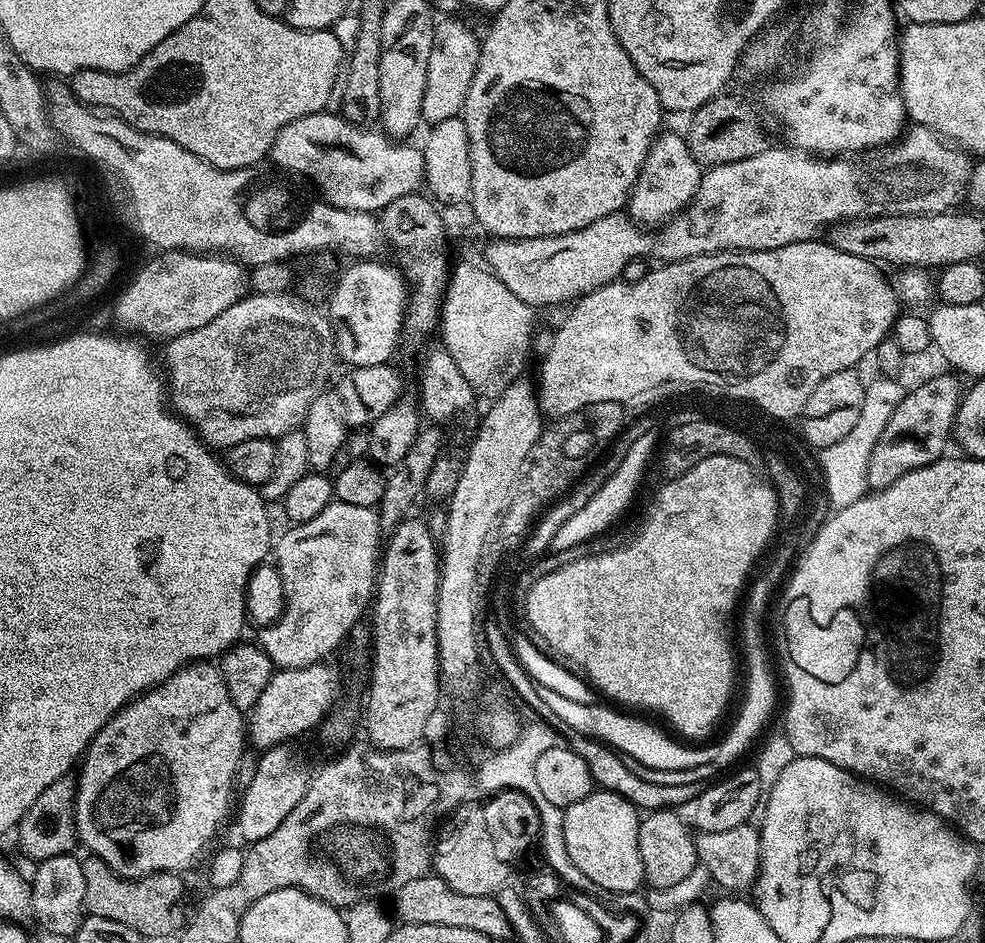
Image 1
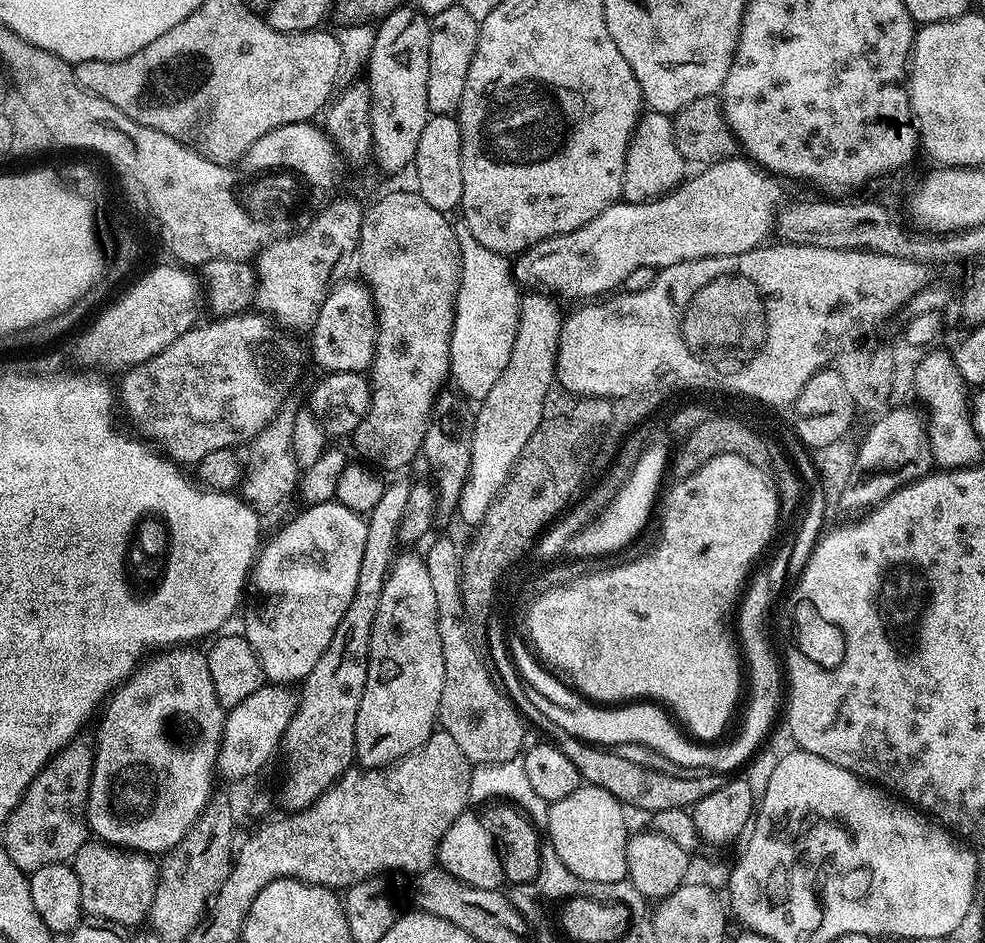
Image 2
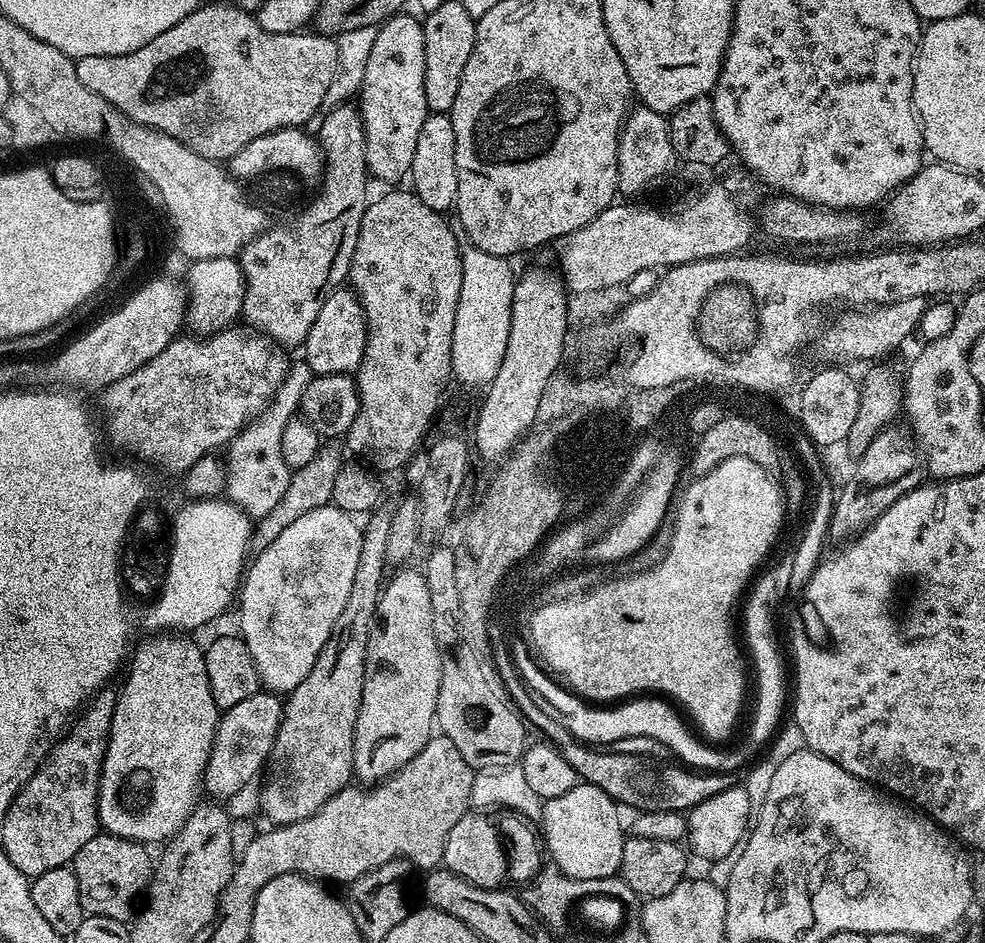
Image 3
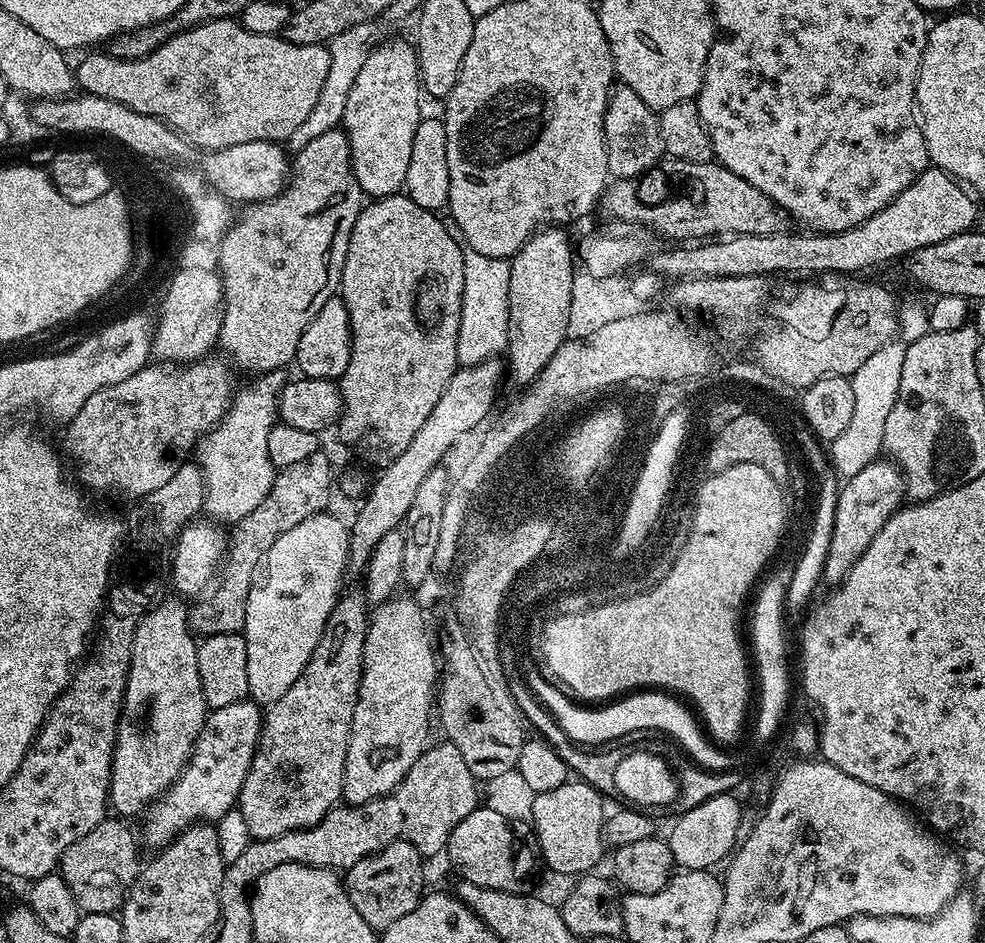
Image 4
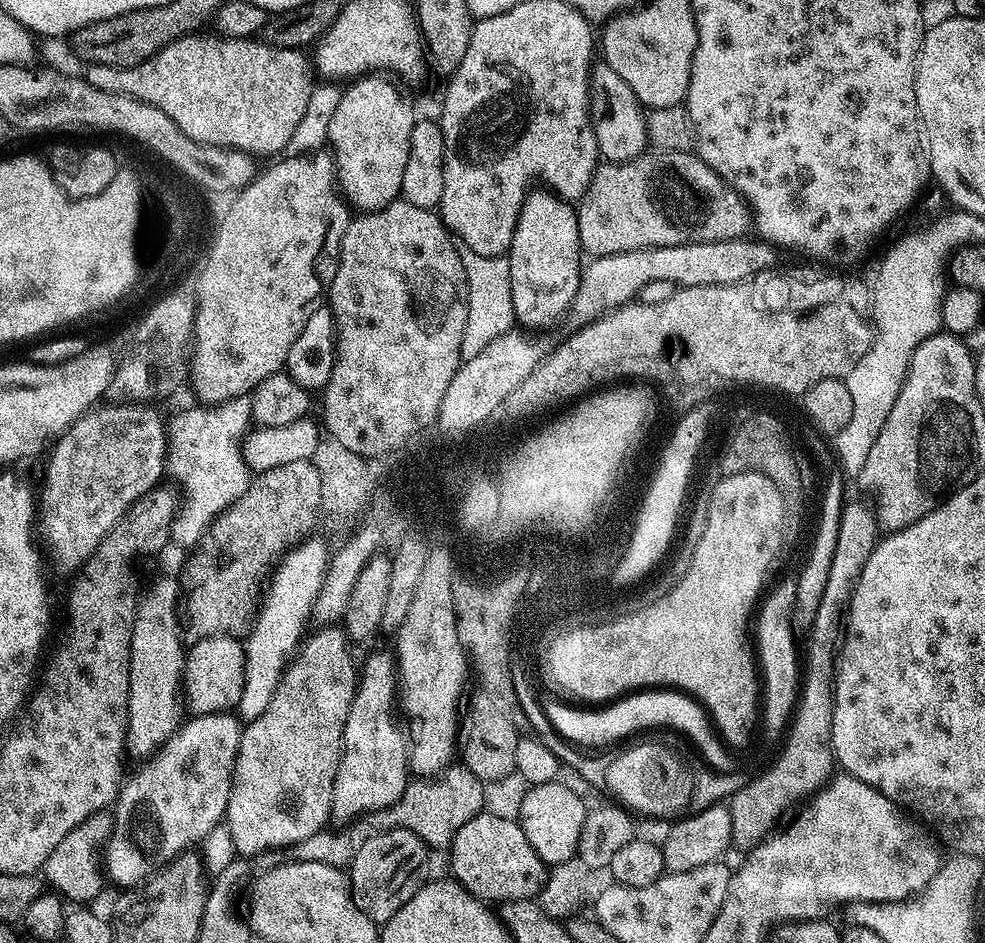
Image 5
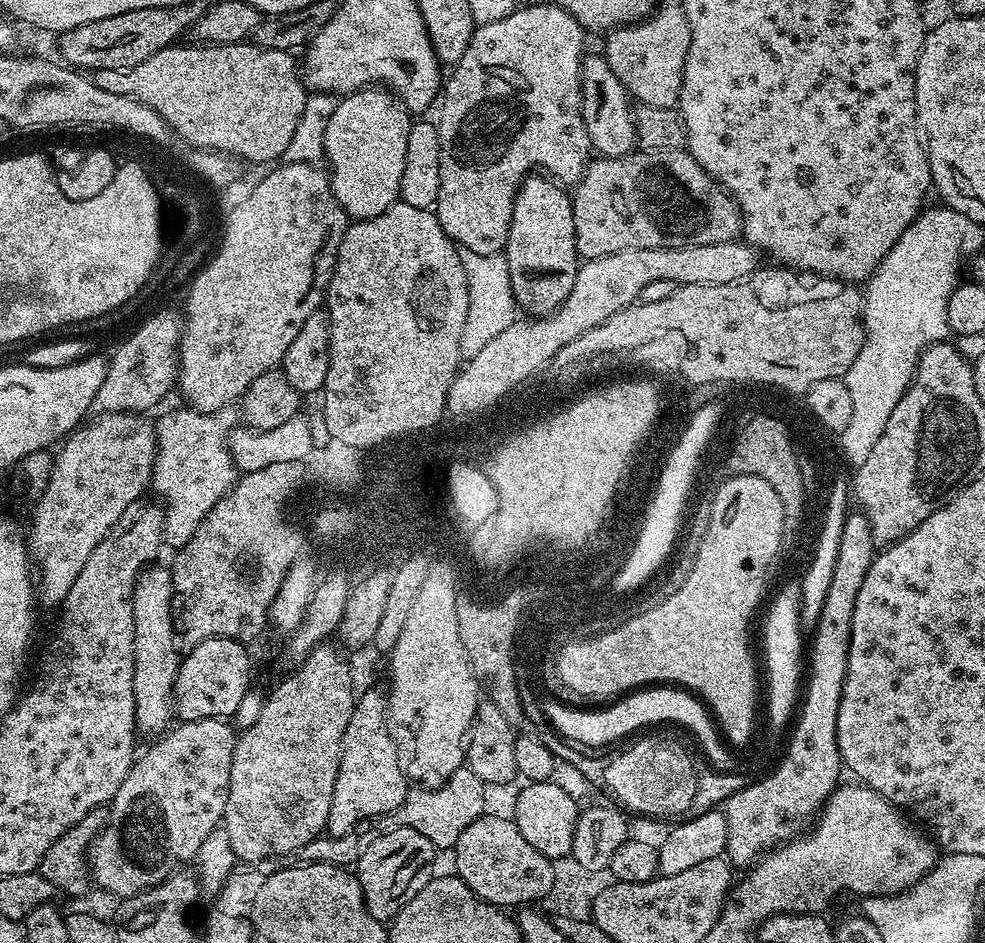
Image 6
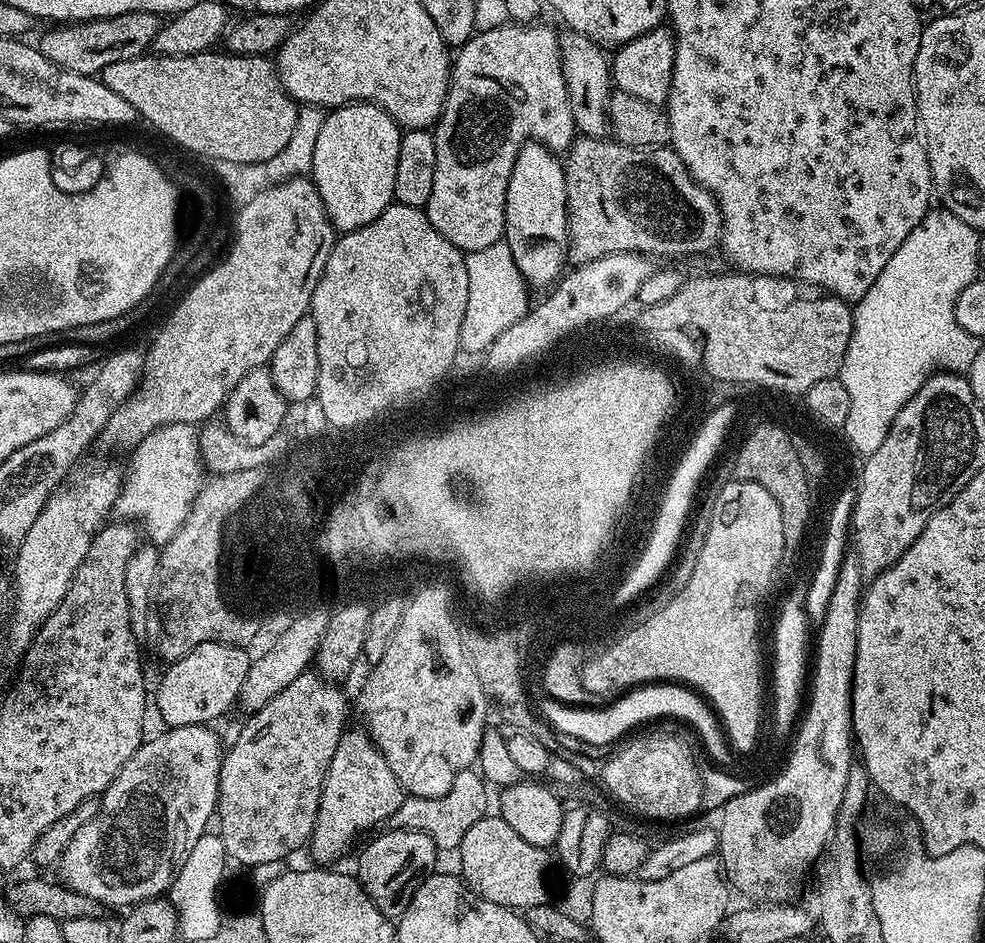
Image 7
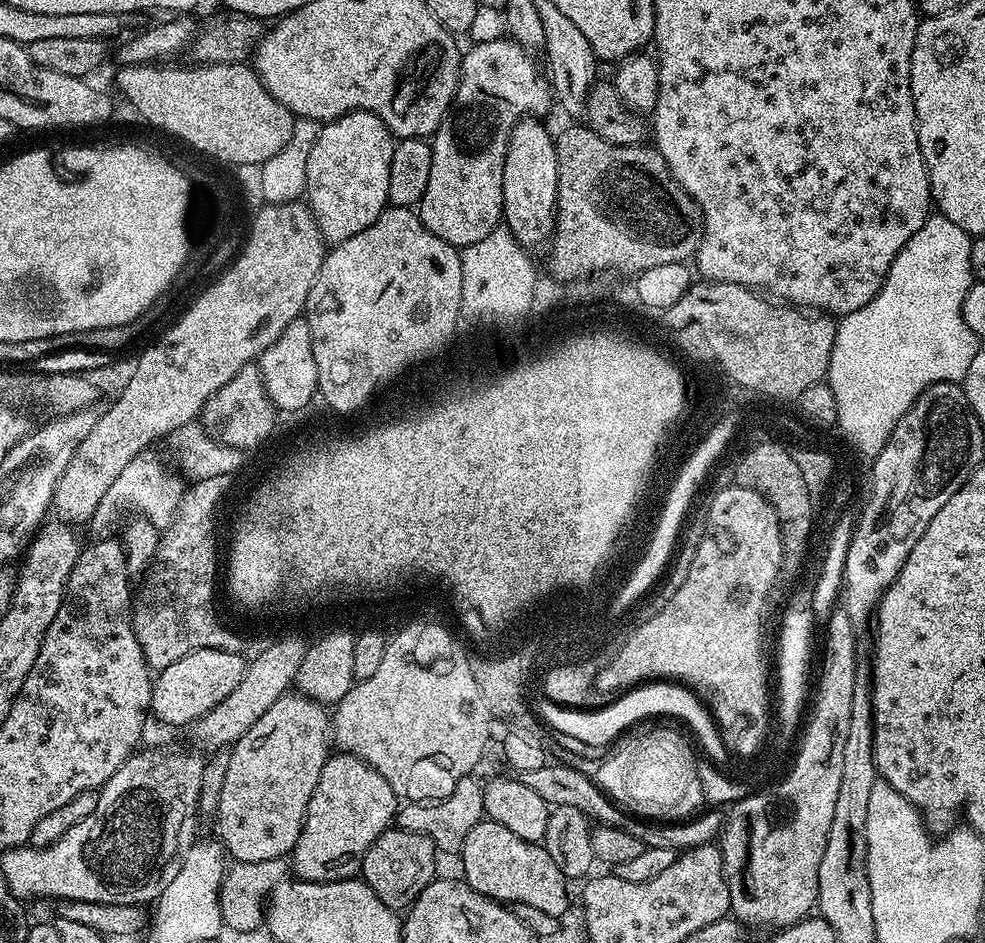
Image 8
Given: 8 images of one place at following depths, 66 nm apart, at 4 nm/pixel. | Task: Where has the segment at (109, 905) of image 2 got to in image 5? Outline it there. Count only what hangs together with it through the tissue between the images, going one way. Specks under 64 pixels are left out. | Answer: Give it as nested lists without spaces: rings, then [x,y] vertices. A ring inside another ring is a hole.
[[[111,811],[95,812],[93,816],[86,818],[86,822],[82,822],[82,826],[70,830],[70,834],[66,834],[66,838],[62,838],[62,842],[58,842],[58,846],[54,846],[54,854],[50,854],[50,858],[46,858],[42,869],[43,879],[65,901],[73,900],[71,903],[76,906],[91,905],[93,903],[91,900],[103,890],[104,880],[106,881],[100,851],[103,850],[104,843],[106,843],[106,848],[109,841],[113,839],[115,831],[116,818]]]

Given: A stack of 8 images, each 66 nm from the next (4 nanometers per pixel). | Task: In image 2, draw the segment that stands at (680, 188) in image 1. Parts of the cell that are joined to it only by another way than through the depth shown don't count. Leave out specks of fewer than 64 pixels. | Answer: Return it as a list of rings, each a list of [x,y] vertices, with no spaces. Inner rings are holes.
[[[645,111],[636,124],[632,142],[626,156],[626,170],[622,190],[623,199],[629,204],[649,204],[661,196],[675,191],[686,179],[686,161],[678,154],[672,129],[673,117],[663,112]]]

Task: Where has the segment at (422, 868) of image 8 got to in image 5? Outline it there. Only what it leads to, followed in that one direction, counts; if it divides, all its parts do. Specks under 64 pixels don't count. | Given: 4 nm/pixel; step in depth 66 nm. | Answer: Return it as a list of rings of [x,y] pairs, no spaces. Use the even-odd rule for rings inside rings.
[[[405,828],[380,830],[361,848],[359,845],[350,861],[352,897],[358,910],[362,910],[362,914],[366,914],[378,926],[394,918],[394,914],[398,914],[398,910],[402,910],[402,906],[406,906],[406,902],[410,902],[413,894],[420,889],[420,867],[424,864],[424,852],[426,846],[422,838]]]

